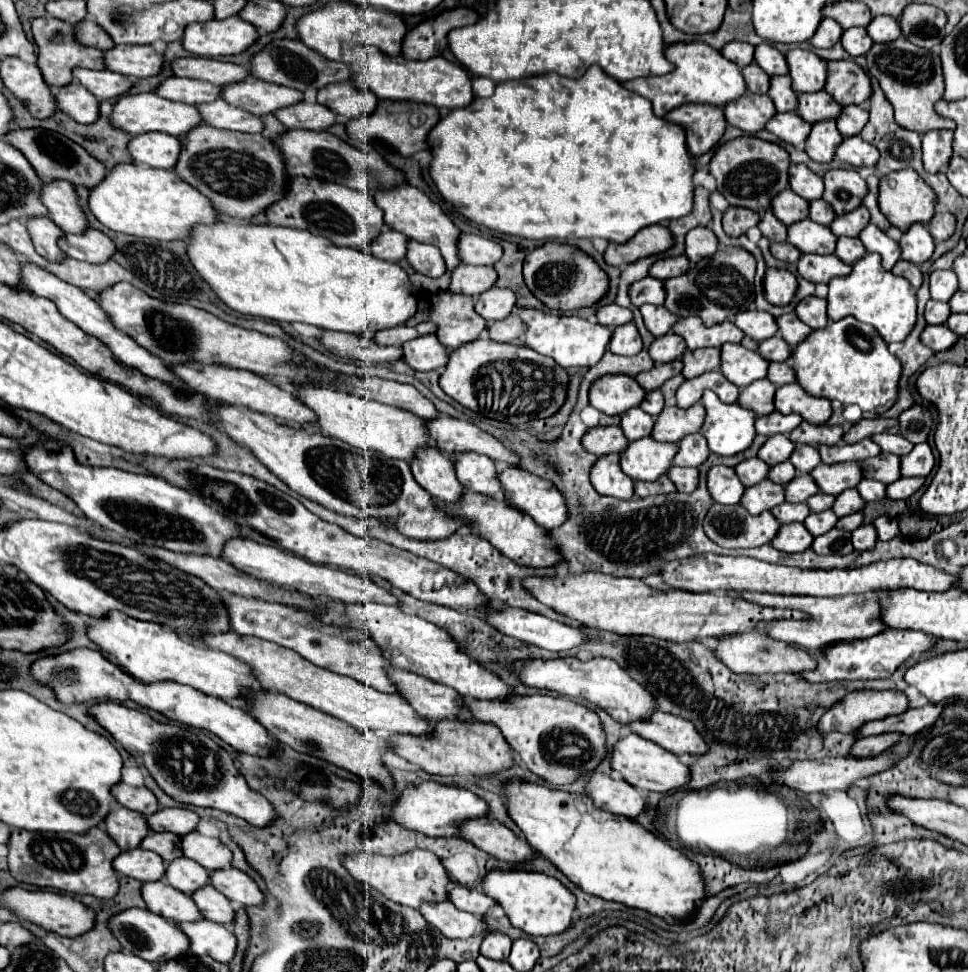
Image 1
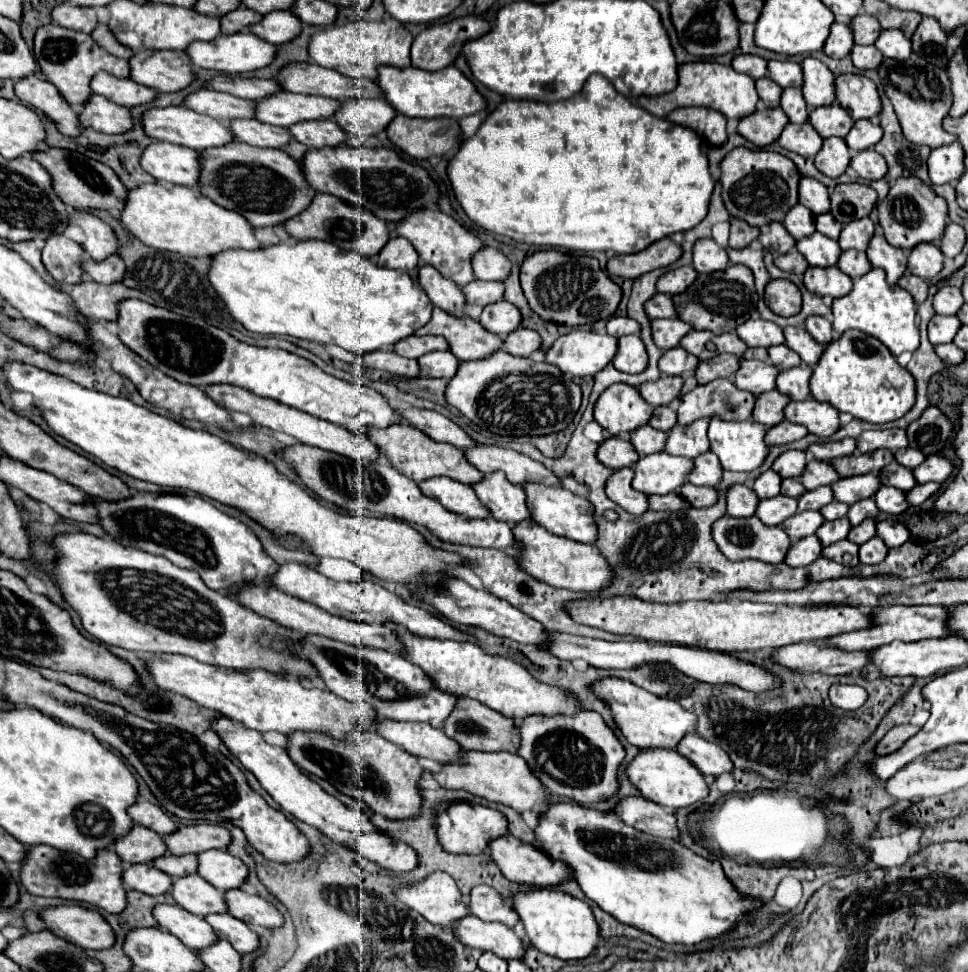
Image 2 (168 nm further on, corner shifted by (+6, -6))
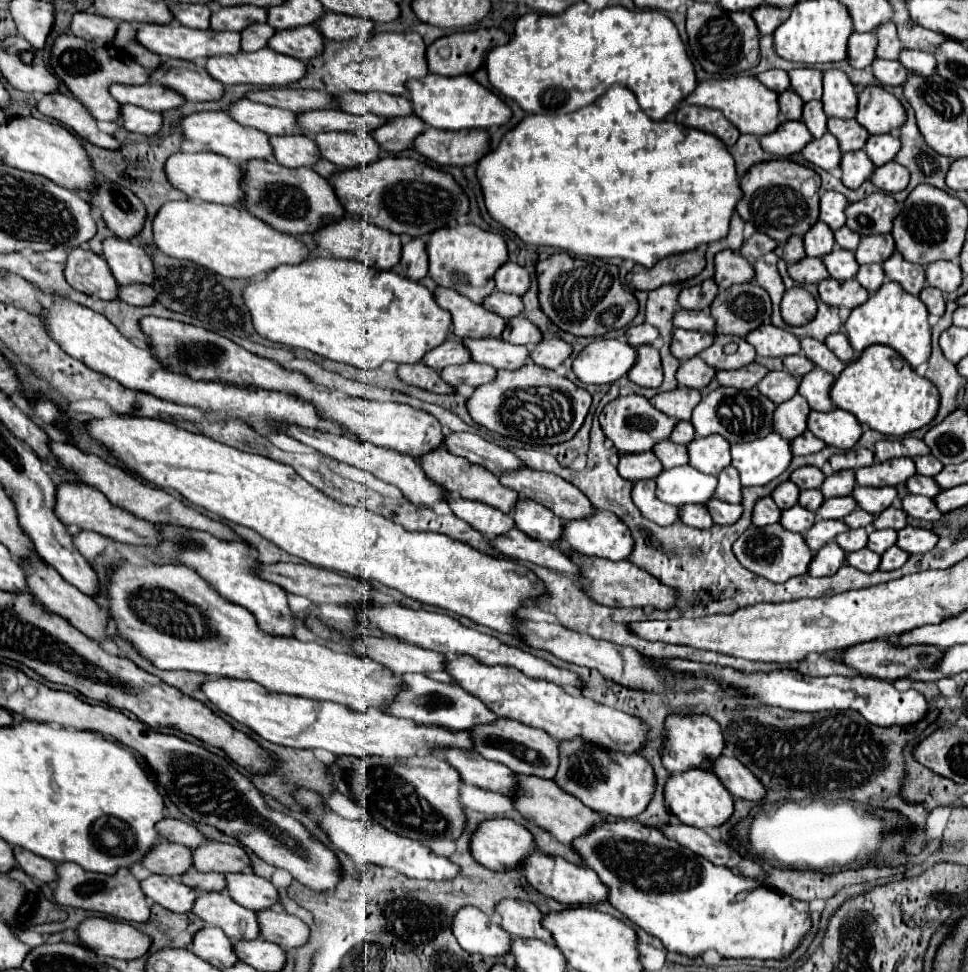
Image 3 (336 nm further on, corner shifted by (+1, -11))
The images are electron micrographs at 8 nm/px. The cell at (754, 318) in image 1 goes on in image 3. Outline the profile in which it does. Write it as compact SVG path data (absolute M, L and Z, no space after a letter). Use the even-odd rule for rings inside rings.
M761 325L753 333L745 337L757 351L759 357L787 357L801 353L799 339L789 331L779 329L775 325Z

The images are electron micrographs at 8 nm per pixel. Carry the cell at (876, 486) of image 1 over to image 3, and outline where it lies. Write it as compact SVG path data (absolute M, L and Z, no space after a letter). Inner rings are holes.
M907 495L901 501L901 507L915 519L925 519L925 521L939 521L943 513L937 509L935 501L923 495Z

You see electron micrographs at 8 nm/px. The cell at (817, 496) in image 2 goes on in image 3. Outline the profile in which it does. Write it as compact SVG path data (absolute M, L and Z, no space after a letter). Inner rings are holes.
M833 497L825 499L821 509L817 511L817 519L843 519L857 507L857 501L853 497Z

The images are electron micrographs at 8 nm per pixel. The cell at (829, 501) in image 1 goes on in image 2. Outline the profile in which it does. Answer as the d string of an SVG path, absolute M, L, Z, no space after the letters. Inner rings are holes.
M832 502L832 504L826 504L820 514L824 516L824 520L836 520L836 518L844 518L848 512L848 504L842 504L842 502Z

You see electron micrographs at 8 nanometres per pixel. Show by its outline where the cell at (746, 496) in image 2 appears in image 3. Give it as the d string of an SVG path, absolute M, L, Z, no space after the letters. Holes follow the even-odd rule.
M763 497L757 501L755 511L753 511L753 525L765 527L781 521L781 509L775 505L771 497Z

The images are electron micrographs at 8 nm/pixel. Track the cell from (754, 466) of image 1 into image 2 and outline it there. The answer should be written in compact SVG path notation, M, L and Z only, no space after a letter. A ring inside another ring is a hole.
M766 470L754 480L752 490L756 492L756 496L760 496L760 500L764 500L764 498L780 494L780 482L782 478L774 470Z

